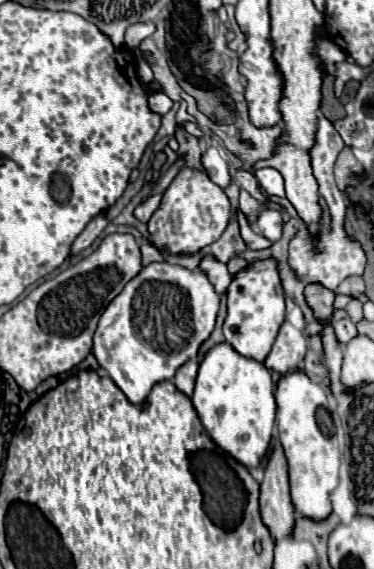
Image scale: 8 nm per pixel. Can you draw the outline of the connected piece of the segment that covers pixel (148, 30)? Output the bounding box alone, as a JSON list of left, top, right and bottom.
[125,21,156,48]

